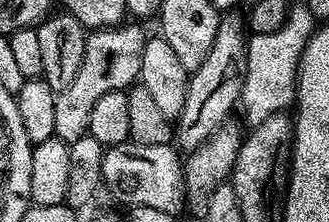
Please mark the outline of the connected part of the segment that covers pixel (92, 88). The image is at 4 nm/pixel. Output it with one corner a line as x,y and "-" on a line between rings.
134,21
117,27
94,29
87,34
84,45
84,61
80,61
80,69
68,89
57,92
55,136
71,144
88,134
90,126
88,117
92,117
92,109
96,101
104,97
104,93
126,91
139,82
144,61
144,45
148,35

